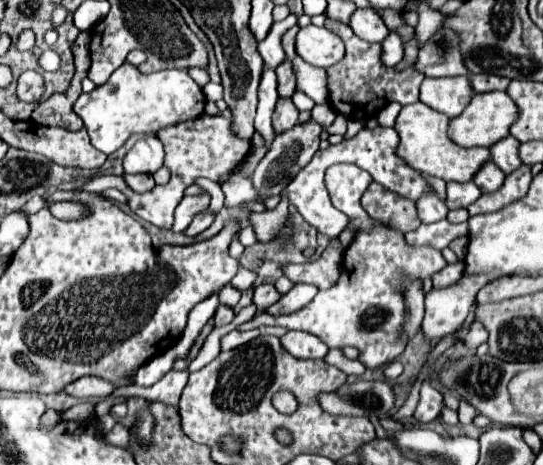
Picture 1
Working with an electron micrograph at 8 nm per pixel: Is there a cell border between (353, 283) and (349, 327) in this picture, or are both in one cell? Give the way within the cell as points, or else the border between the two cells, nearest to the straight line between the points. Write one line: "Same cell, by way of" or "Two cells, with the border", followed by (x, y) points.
Same cell, by way of (348, 313)

